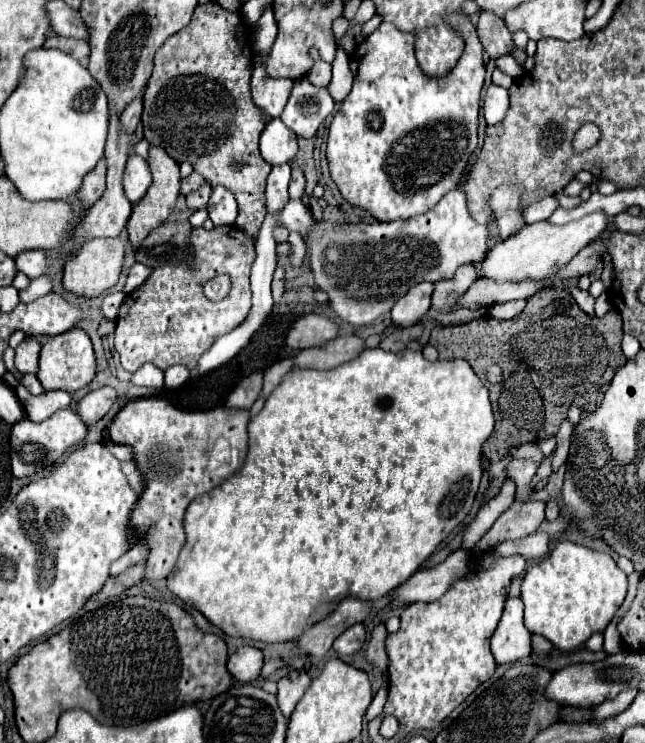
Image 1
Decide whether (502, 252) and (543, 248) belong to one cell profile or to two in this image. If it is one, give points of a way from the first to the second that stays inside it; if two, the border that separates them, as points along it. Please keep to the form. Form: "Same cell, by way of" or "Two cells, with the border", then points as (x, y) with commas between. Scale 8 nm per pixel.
Same cell, by way of (534, 250)

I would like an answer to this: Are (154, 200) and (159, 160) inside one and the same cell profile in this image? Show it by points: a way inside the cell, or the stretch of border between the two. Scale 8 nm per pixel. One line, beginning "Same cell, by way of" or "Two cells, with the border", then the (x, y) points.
Same cell, by way of (164, 179)

